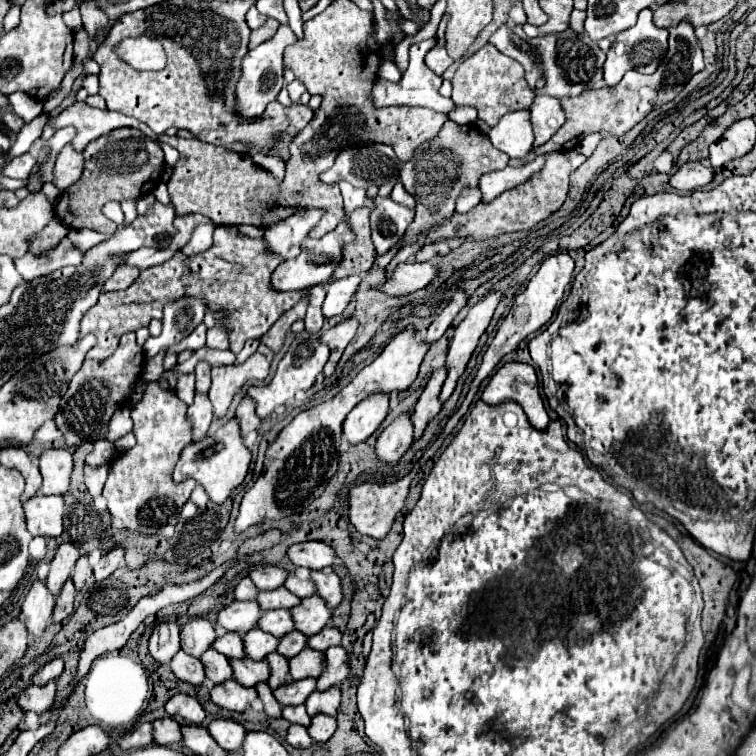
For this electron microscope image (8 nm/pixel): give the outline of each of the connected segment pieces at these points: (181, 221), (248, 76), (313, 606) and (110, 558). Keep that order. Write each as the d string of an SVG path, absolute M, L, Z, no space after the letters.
M188 215L188 217L176 217L176 221L174 221L174 227L176 227L176 233L174 233L174 237L172 237L172 241L176 241L176 237L192 237L192 233L194 233L194 229L196 229L196 225L200 225L200 223L212 223L208 217L204 217L204 215Z
M282 25L272 41L262 43L260 47L256 47L244 55L242 75L236 83L236 115L238 117L256 119L264 113L266 105L274 99L276 83L282 83L282 51L286 45L290 45L294 41L296 41L296 35L290 29L290 25Z
M312 595L300 599L300 603L290 609L290 615L296 625L296 631L304 635L312 635L318 633L330 621L332 611L324 605L324 601L320 601L320 597Z
M116 547L116 549L108 551L108 553L100 559L100 563L94 567L94 577L96 577L96 583L104 581L104 579L106 579L112 571L116 571L116 569L122 565L122 561L124 561L124 549Z

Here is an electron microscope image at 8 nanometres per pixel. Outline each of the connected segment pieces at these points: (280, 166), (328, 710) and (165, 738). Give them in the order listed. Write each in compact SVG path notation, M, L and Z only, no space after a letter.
M258 153L258 155L252 155L252 161L258 163L258 165L262 165L264 169L272 171L278 179L285 175L285 163L276 155L260 155L260 153Z
M330 687L326 691L314 691L312 697L308 697L308 701L304 705L306 705L306 711L310 717L314 717L318 713L336 715L338 707L340 707L340 689Z
M154 719L152 721L152 739L158 745L174 745L174 743L182 743L180 737L180 725L172 719Z

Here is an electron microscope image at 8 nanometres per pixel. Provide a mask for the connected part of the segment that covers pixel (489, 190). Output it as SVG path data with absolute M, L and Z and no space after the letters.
M544 155L536 157L536 161L524 165L524 167L506 167L502 171L494 171L488 177L482 175L478 185L482 191L482 201L492 201L494 197L498 197L502 191L512 189L524 181L528 181L534 173L538 173L544 165Z

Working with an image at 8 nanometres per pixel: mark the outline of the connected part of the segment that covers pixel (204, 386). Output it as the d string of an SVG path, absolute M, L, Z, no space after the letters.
M206 361L196 365L196 391L208 393L210 389L210 365Z

